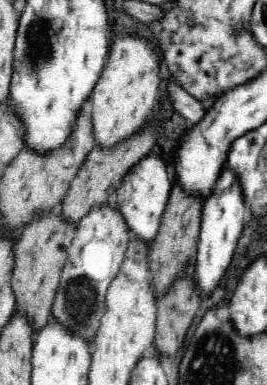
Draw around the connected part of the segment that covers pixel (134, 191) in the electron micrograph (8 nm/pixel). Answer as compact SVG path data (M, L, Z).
M158 154L142 157L123 177L121 185L116 189L118 209L125 217L132 236L149 241L149 243L152 241L159 231L172 185L165 160Z

